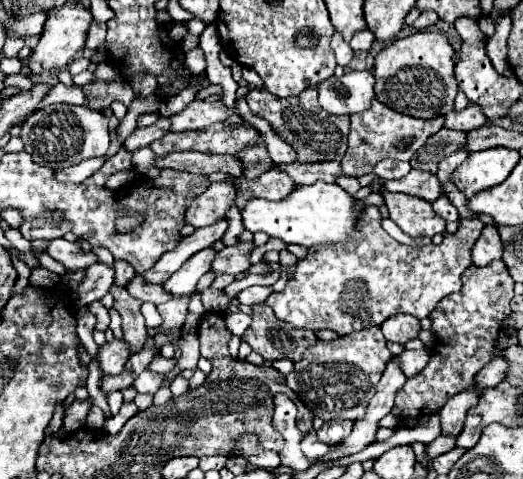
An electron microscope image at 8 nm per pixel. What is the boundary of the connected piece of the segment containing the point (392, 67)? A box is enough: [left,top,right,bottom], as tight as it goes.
[376,32,458,120]

